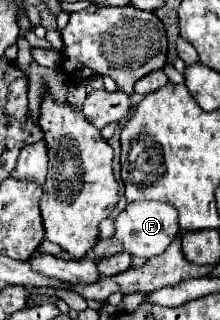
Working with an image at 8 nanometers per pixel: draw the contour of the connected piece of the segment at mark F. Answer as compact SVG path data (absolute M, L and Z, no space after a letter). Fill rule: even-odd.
M133 201L133 203L127 203L127 207L115 219L115 225L117 225L115 237L123 243L125 251L131 253L133 257L147 257L147 259L163 253L163 249L167 249L169 243L179 233L177 209L173 205L159 203L159 201Z

